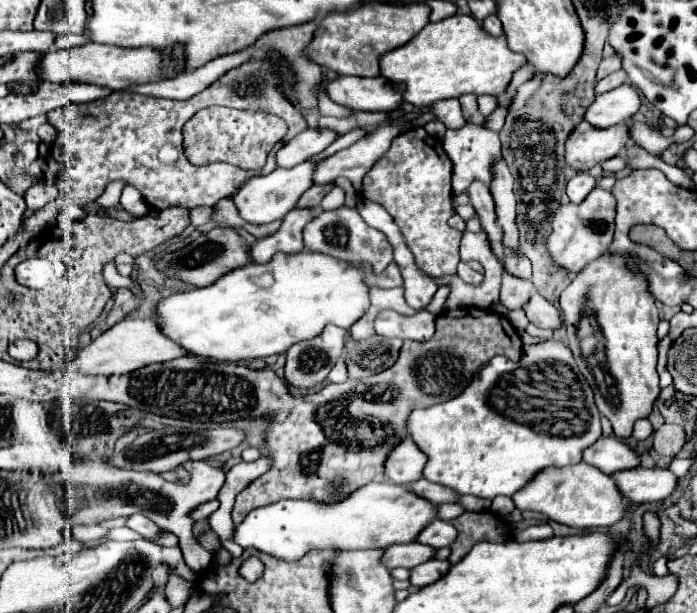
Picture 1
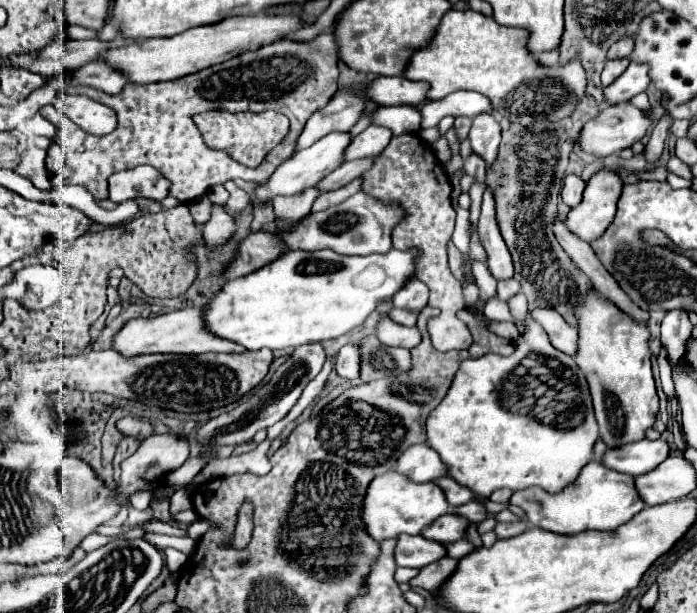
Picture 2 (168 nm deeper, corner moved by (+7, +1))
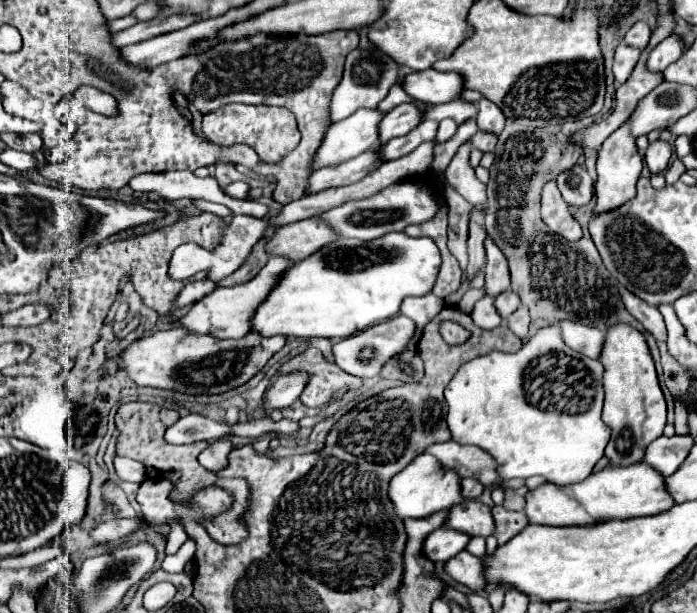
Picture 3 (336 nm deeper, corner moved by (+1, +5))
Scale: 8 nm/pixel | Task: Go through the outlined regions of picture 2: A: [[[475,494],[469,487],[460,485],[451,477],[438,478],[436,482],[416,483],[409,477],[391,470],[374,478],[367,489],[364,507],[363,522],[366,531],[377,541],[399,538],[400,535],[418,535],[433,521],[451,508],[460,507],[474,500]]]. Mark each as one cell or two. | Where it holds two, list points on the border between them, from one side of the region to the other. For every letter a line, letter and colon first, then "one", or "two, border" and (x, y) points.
A: two, border (436, 482), (443, 495), (451, 507)

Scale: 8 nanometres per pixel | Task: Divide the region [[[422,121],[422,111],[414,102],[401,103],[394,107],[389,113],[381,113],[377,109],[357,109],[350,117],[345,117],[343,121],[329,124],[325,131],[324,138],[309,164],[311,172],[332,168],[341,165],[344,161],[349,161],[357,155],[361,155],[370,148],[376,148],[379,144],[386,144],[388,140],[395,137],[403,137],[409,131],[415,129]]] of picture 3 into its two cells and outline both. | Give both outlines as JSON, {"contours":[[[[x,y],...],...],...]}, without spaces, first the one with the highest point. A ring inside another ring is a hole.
{"contours":[[[[414,102],[401,103],[385,113],[378,124],[379,144],[386,144],[395,137],[403,137],[422,121],[422,111]]],[[[363,108],[357,109],[350,117],[345,117],[343,121],[329,124],[320,146],[318,146],[310,161],[309,170],[313,172],[319,169],[336,167],[344,161],[349,161],[349,159],[361,155],[370,148],[379,146],[378,124],[383,117],[384,113],[381,113],[378,108]]]]}

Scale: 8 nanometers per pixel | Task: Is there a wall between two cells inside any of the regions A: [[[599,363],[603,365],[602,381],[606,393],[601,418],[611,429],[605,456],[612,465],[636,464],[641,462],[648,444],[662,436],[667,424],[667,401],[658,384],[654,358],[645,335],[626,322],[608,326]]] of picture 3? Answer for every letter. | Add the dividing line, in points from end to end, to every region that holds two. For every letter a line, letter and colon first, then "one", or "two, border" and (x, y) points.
A: one

